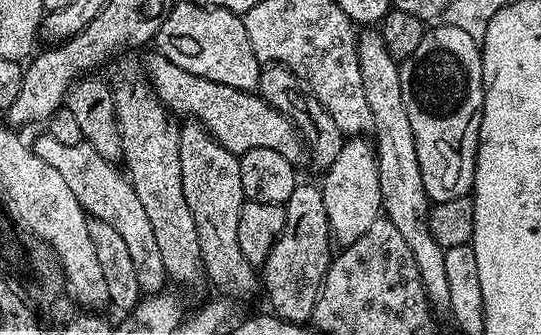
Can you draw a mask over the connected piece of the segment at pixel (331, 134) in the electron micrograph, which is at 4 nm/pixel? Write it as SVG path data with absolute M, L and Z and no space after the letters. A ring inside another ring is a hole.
M268 64L259 71L257 95L262 97L268 106L280 110L296 126L296 130L302 136L305 151L314 159L314 164L319 170L325 170L336 162L336 157L340 155L340 150L344 143L344 137L340 126L336 126L336 121L324 106L309 92L306 85L298 79L296 73L288 70L282 64Z

